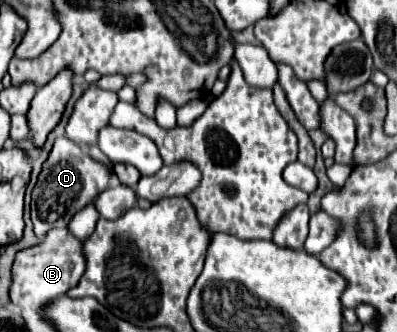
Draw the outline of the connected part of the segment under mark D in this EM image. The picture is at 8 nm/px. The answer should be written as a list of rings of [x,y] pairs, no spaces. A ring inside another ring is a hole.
[[[58,137],[32,193],[32,223],[36,237],[42,239],[50,229],[66,227],[80,209],[108,187],[108,179],[110,169],[106,165],[94,161],[88,153],[82,153],[74,141]]]

